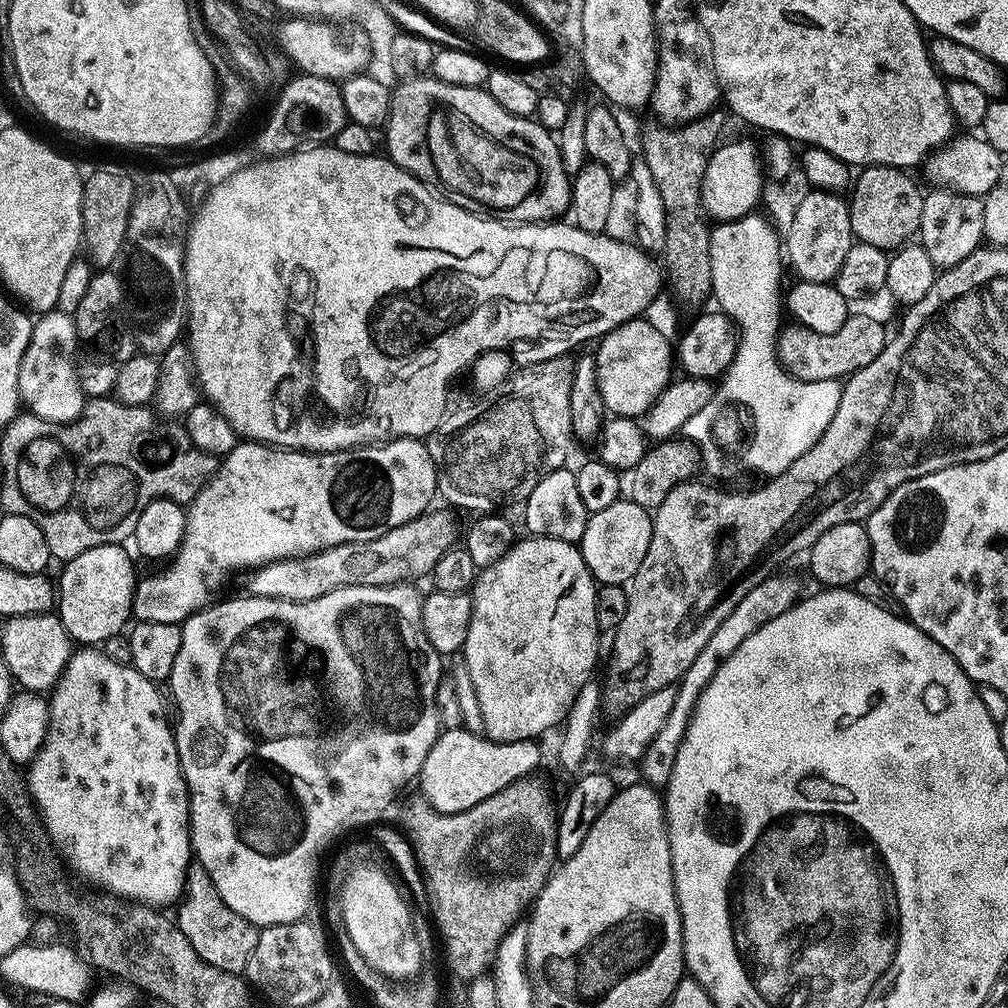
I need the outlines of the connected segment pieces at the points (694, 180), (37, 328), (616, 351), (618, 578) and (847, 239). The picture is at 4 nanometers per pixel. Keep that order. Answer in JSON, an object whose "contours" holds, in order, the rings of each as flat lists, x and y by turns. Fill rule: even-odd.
{"contours":[[[713,110,696,120,675,126,648,128,640,140,644,147,640,147,642,155,653,174,654,185,657,186,662,206,665,207,665,248,662,260,666,265,667,279,668,276,672,279,671,291,681,305,700,304,712,296,710,216,703,206,702,188,708,157,722,140,720,131,724,128,725,113,721,112]],[[53,310,35,317,30,342,18,370,20,399,31,415,55,424,71,424,84,413,86,397,80,385,78,364,76,368,76,347,80,343,69,313]],[[637,318,627,320,601,336,598,347,600,349,594,352,596,373,605,409,612,416,643,417,646,409,673,379,674,348,670,340,658,334,647,320]],[[631,498,618,499,614,506,589,515,578,547,597,585,627,585,634,578,638,566,642,566,642,558,646,558,646,550,650,550,652,518,651,511,636,505]],[[824,189,807,191,802,200,789,234,784,238,786,256,792,262,801,281,831,283,839,272,848,250,854,243,847,201,835,192]]]}

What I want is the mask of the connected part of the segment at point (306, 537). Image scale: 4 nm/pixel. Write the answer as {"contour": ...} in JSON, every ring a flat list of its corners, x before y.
{"contour":[[393,438,387,442,377,442,371,446,359,448,344,448,341,452,301,452,290,448,277,448,271,444,259,442,240,442,234,450,223,457,222,463,217,469,216,475,203,488,192,503,187,505,187,520,185,522,184,540,179,546,174,559,169,563,168,569,158,576,148,576,137,579,134,598,132,599,131,619,136,622,170,622,171,624,183,624,187,616,197,612,199,608,207,608,210,603,208,597,208,576,215,572,228,572,231,568,240,566,259,567,273,559,284,559,287,556,306,554,310,551,320,551,330,546,338,546,346,542,366,542,376,540,382,534,410,522,415,516,423,516,429,511,432,495,437,495,436,487,436,463,430,454,427,443,420,438]]}

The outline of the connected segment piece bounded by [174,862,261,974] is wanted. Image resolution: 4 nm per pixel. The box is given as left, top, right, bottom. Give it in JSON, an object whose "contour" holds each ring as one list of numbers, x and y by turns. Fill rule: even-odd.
{"contour":[[199,862,188,865,180,902,180,913,175,913,174,919,182,934,190,938,190,946,198,950,198,958,210,962,210,966,218,966,218,970,243,973,258,944,261,929,242,918,242,914,234,914,234,910,222,902,222,894,218,894,210,874,206,874]]}

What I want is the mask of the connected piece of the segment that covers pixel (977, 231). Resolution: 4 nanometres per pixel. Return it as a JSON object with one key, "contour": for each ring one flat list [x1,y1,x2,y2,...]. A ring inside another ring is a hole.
{"contour":[[932,190,928,192,922,202,922,218,920,219,919,243,937,266,943,270,953,268,962,258,966,258,977,248,981,247,985,239,984,202,979,196,967,196,955,190]]}

